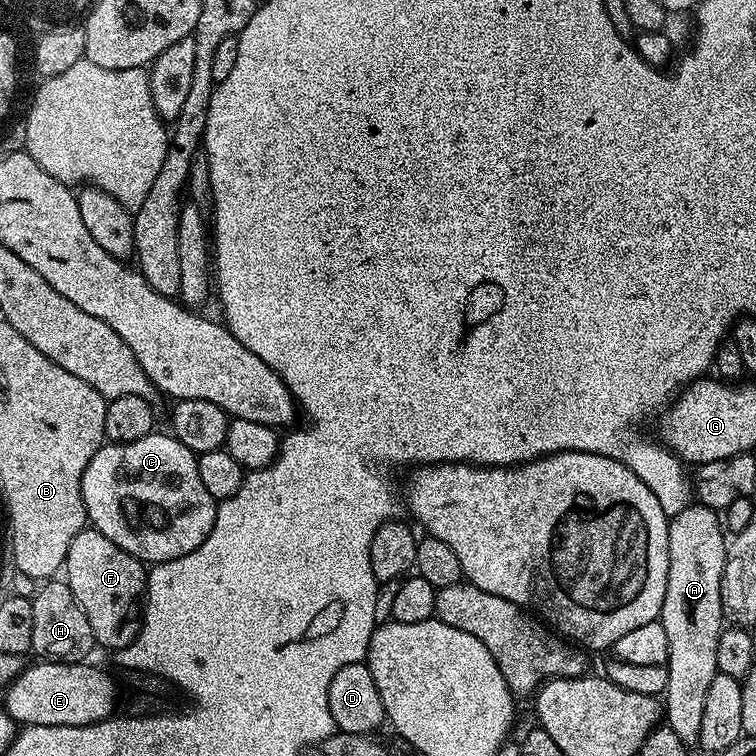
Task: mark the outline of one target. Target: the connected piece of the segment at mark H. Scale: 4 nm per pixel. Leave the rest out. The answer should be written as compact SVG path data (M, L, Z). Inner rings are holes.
M53 578L39 585L36 596L31 597L34 610L34 630L30 633L32 652L41 661L57 660L63 664L78 664L89 659L94 649L90 622L86 614L82 614L82 606L74 602L74 594L70 590L67 579Z

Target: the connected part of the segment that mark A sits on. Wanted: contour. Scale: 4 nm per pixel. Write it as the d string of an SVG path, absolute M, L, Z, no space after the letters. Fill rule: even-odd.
M699 502L689 503L678 515L668 521L668 577L666 578L666 598L662 602L659 622L666 630L666 639L670 641L668 655L668 684L662 693L662 716L666 726L682 738L689 746L700 739L702 730L702 710L706 707L706 694L710 691L710 682L718 675L718 642L725 627L720 587L724 563L726 562L726 529L717 509L707 508Z

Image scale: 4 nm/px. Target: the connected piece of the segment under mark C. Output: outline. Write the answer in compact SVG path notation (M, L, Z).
M152 430L147 434L140 434L132 439L136 440L130 441L129 444L112 444L112 442L105 442L105 444L96 451L94 458L90 458L90 462L82 474L82 490L80 491L84 499L84 505L88 511L88 524L91 525L91 527L97 528L102 534L106 534L106 538L110 538L110 542L114 542L114 546L126 550L126 554L143 560L149 565L155 566L167 560L182 558L186 554L193 552L198 546L202 546L202 542L210 534L210 530L214 526L218 501L206 491L206 486L202 486L202 478L198 478L197 453L191 452L186 445L177 440L172 434L163 436L162 433Z

